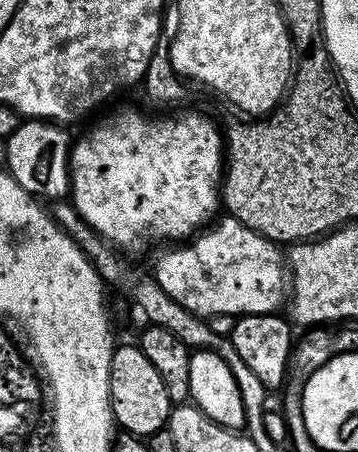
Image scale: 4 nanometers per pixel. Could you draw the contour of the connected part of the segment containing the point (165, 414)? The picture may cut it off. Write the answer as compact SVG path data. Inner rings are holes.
M138 344L131 346L116 345L111 352L109 364L109 396L111 411L118 429L136 436L146 436L164 429L171 421L173 404L169 400L169 392L165 392L165 383L157 368L141 352Z

